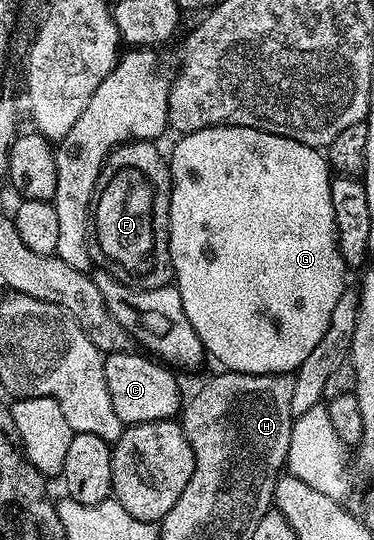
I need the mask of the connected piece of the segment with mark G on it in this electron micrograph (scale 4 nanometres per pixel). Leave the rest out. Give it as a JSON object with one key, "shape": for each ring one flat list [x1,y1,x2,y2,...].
{"shape":[[229,125,205,127,199,131,187,131,179,139,182,140,175,145,174,152,169,152,168,155,168,162,170,164,170,260,174,266,173,282,176,284,180,293,180,301,184,305,184,313,188,317,192,329,196,329,205,354,209,358,211,355,212,358,219,359,223,363,221,366,225,370,239,371,240,373,248,373,249,375,284,375,293,373,298,370,298,366,304,361,304,357,308,357,308,353,312,353,312,349,316,349,316,345,320,345,320,337,324,337,324,332,328,329,328,320,332,317,332,309,336,306,336,301,340,301,340,297,348,289,348,283,346,283,348,268,346,262,342,259,341,253,338,251,338,234,334,232,332,193,330,192,332,168,327,156,319,148,309,147,295,139,289,139,283,135,268,133,260,129,252,129,251,127,231,127]]}

